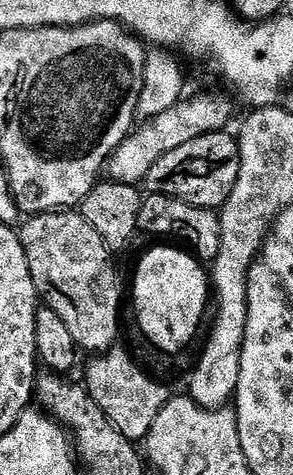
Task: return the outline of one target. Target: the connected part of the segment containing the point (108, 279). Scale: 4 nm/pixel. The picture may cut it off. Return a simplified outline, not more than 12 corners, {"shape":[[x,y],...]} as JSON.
{"shape":[[74,210],[20,235],[39,297],[70,288],[77,347],[115,347],[122,288],[111,249]]}

